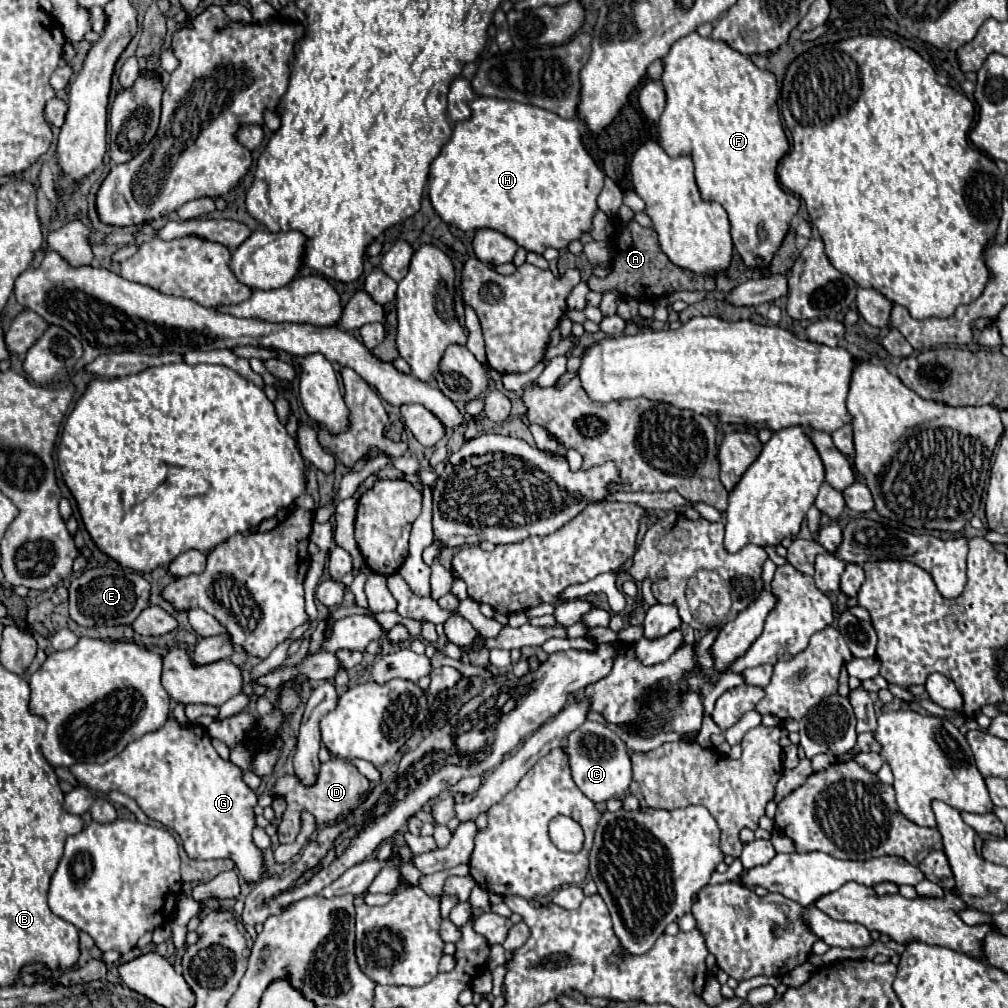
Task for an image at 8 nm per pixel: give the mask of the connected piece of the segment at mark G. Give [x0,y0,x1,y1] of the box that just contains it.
[70,716,262,882]

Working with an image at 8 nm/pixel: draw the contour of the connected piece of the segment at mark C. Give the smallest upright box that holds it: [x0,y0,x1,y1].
[564,720,632,802]

